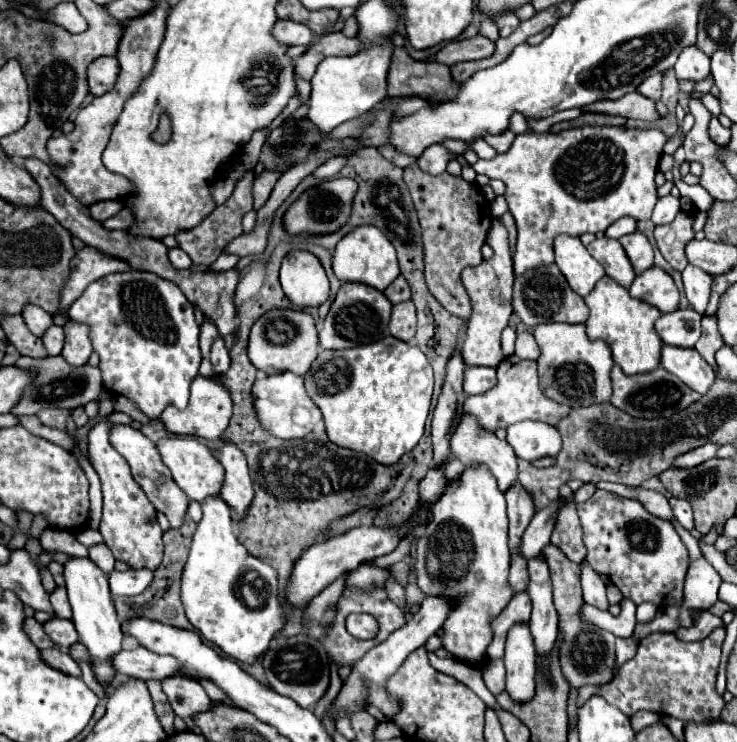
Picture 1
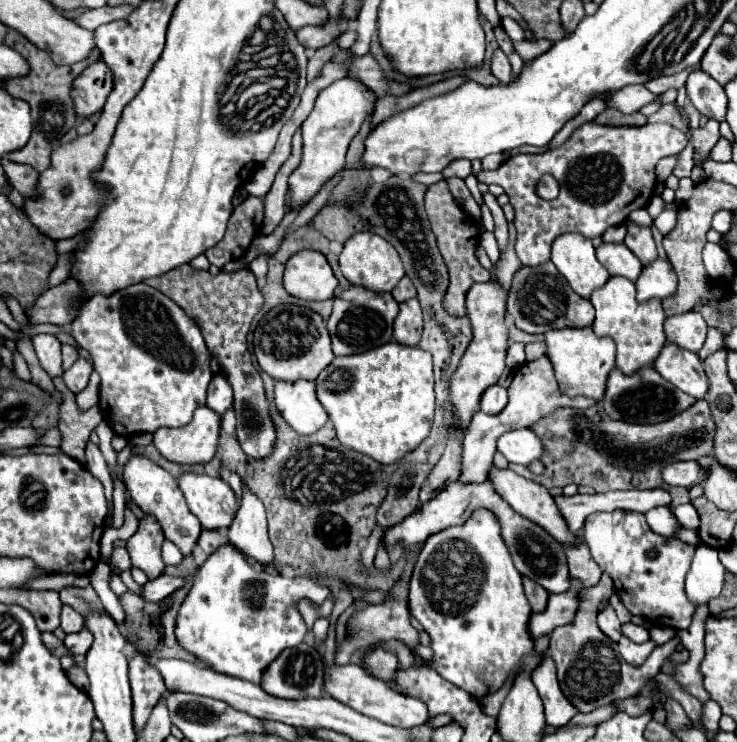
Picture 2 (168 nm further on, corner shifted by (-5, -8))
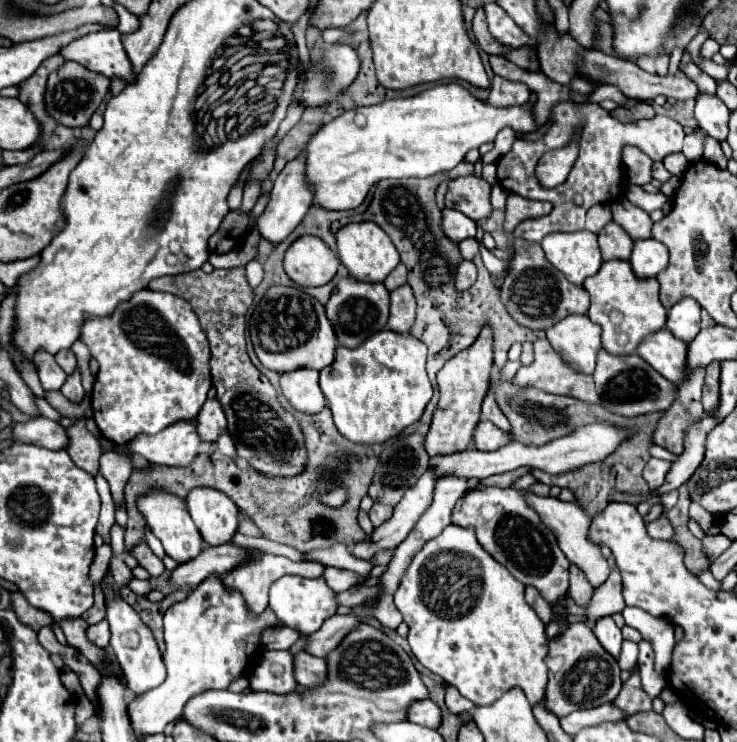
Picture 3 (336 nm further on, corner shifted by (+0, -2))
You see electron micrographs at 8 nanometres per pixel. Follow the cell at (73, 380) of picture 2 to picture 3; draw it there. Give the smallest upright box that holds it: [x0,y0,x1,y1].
[61,372,83,404]

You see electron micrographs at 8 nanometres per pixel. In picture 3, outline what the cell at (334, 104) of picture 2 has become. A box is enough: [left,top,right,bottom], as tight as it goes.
[257,156,313,248]

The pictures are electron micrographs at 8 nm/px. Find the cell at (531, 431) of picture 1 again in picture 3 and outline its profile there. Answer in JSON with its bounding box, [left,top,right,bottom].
[473,420,511,452]

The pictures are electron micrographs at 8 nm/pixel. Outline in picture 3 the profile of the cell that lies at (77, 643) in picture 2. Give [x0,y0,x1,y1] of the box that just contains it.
[87,620,111,648]

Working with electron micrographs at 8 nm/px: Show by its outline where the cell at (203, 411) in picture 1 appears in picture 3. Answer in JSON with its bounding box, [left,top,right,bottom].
[127,422,201,466]

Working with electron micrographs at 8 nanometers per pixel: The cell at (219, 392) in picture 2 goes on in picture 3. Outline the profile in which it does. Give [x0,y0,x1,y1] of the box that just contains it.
[197,398,227,442]

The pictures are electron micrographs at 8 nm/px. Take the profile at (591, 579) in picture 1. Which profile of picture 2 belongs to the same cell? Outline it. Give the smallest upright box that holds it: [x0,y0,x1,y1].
[598,604,622,642]

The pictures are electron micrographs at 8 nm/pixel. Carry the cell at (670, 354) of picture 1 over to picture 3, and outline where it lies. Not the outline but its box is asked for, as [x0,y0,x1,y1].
[637,328,687,382]

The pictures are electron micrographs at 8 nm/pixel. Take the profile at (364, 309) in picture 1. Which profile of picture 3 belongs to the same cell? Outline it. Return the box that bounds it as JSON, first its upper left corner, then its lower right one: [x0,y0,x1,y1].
[325,276,389,346]

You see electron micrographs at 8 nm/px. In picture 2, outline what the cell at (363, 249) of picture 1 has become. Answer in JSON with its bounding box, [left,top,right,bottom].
[340,232,404,292]

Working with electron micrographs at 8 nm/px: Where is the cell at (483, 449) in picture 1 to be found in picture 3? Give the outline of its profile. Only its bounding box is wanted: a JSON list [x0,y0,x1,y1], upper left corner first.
[521,490,609,588]

